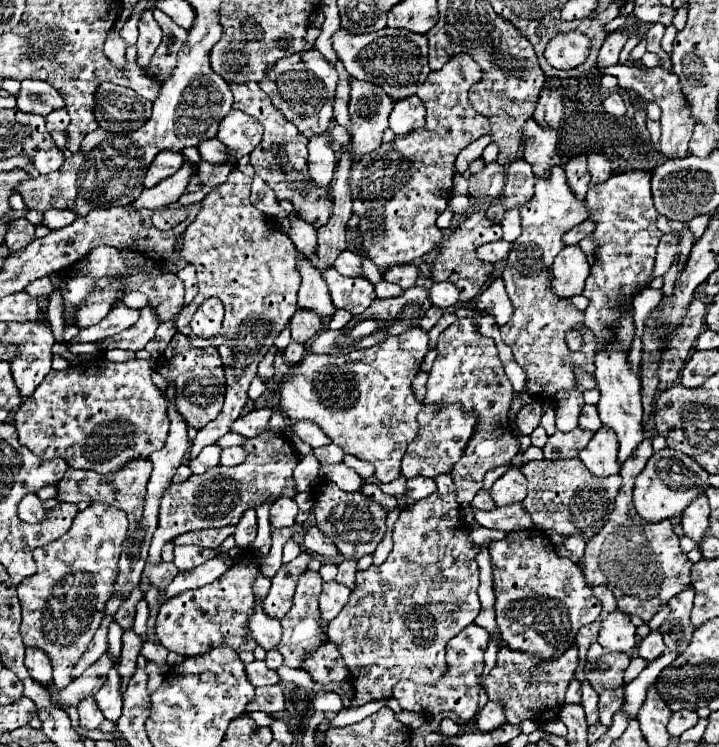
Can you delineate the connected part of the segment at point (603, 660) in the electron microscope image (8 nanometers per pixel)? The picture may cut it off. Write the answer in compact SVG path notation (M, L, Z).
M591 644L585 660L585 678L597 694L623 686L623 672L631 658L623 652L605 652L601 644Z

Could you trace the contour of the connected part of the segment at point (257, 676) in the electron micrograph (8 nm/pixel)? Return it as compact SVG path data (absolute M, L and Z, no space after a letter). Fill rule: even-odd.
M255 660L251 664L245 664L245 672L247 672L247 678L253 686L271 686L271 684L281 682L279 674L275 670L269 670L263 660Z

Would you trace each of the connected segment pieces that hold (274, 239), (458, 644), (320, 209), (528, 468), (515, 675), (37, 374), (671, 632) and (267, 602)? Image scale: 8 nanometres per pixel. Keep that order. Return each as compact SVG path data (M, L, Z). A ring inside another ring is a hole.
M233 168L225 186L219 186L205 196L201 212L183 234L183 250L179 252L183 260L197 268L199 292L193 302L179 312L175 326L181 334L191 338L195 346L215 346L219 350L227 386L221 414L197 432L191 446L191 458L195 458L207 444L213 444L217 438L227 434L229 426L241 416L249 384L257 374L257 364L297 312L297 290L301 284L297 272L297 250L279 226L251 204L249 196L251 178ZM233 252L239 252L239 258ZM207 298L219 298L225 306L223 328L213 336L213 340L197 338L189 326L195 310Z
M477 624L467 626L457 638L449 640L447 646L447 674L433 684L415 684L411 680L401 680L393 686L393 696L399 700L403 710L412 711L425 719L441 714L445 710L453 710L463 720L471 720L477 714L479 704L479 676L483 672L483 654L489 644L489 634Z
M257 82L247 84L231 84L233 92L233 108L241 110L255 120L259 120L265 128L261 144L249 154L251 166L255 168L255 174L259 174L275 192L277 200L291 200L295 210L303 214L303 218L313 224L315 228L325 226L333 212L333 202L327 196L327 190L315 188L313 182L309 182L309 170L307 170L307 138L271 104L271 98L257 86Z
M579 458L533 460L521 466L521 472L529 482L529 492L523 506L529 512L533 526L541 530L555 530L561 536L581 534L585 540L605 526L621 486L621 476L597 478L585 470L585 464Z
M501 648L497 654L497 664L491 674L485 678L485 690L489 700L501 704L505 708L507 724L521 724L531 718L537 724L545 724L559 716L561 706L565 704L565 690L577 668L577 648L569 648L557 662L541 662L537 666L529 654L517 654L515 650Z
M11 322L3 336L5 342L19 346L19 356L11 362L13 380L21 394L21 402L29 398L43 378L51 372L51 346L55 338L49 322Z
M685 590L681 594L677 594L677 598L673 598L669 602L671 614L669 618L661 624L661 634L665 640L665 646L675 652L675 654L683 654L685 648L691 642L691 636L695 632L695 626L691 624L691 606L693 606L693 590Z
M301 552L293 562L279 568L277 576L271 580L273 582L271 590L269 590L267 598L263 600L263 610L267 616L281 620L283 614L289 612L297 578L299 578L299 574L303 574L307 570L307 564L311 558L313 556L309 552Z

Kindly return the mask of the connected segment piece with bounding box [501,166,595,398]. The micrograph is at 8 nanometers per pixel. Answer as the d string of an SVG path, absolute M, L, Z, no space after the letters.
M561 166L551 170L551 178L537 178L537 194L521 208L521 236L515 240L515 250L507 258L503 270L505 290L515 308L513 320L501 328L505 344L513 350L513 358L527 372L527 388L541 396L553 398L557 390L575 387L573 368L583 368L593 374L595 358L595 336L585 330L585 344L579 352L571 352L565 344L565 334L573 328L583 328L583 312L577 310L569 300L559 300L549 290L553 258L565 248L563 234L569 232L575 224L581 224L589 218L587 202L579 200L567 184L565 172Z

